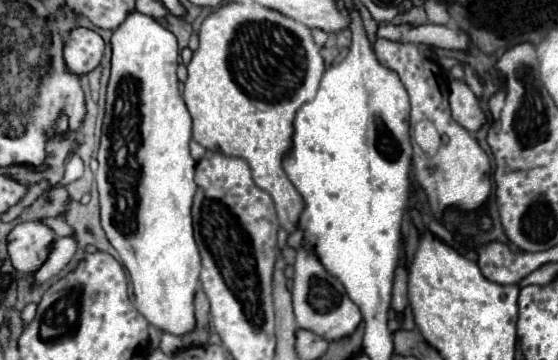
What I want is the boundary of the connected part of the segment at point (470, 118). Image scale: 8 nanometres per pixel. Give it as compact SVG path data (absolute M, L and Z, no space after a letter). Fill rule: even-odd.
M450 80L450 108L452 118L470 132L476 132L484 124L478 100L462 80Z

